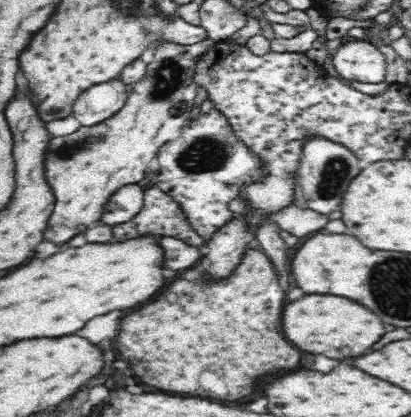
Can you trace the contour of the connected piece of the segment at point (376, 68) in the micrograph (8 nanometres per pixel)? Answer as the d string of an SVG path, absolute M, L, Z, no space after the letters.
M354 39L337 46L331 58L345 82L380 84L387 72L386 57L377 47L376 39Z

